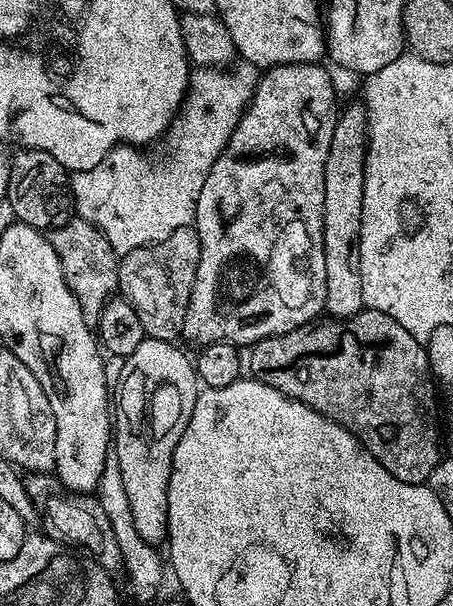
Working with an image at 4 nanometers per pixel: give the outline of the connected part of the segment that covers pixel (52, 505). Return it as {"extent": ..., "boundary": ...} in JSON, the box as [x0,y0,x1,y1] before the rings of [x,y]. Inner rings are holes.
{"extent":[23,472,123,572],"boundary":[[[31,472],[24,477],[23,483],[33,500],[36,511],[41,515],[41,522],[48,526],[50,537],[80,551],[91,550],[94,565],[108,572],[123,570],[121,548],[117,548],[117,540],[113,536],[113,528],[109,524],[109,516],[105,516],[105,508],[101,508],[98,497],[94,493],[76,494],[65,492],[65,487],[54,473]]]}

